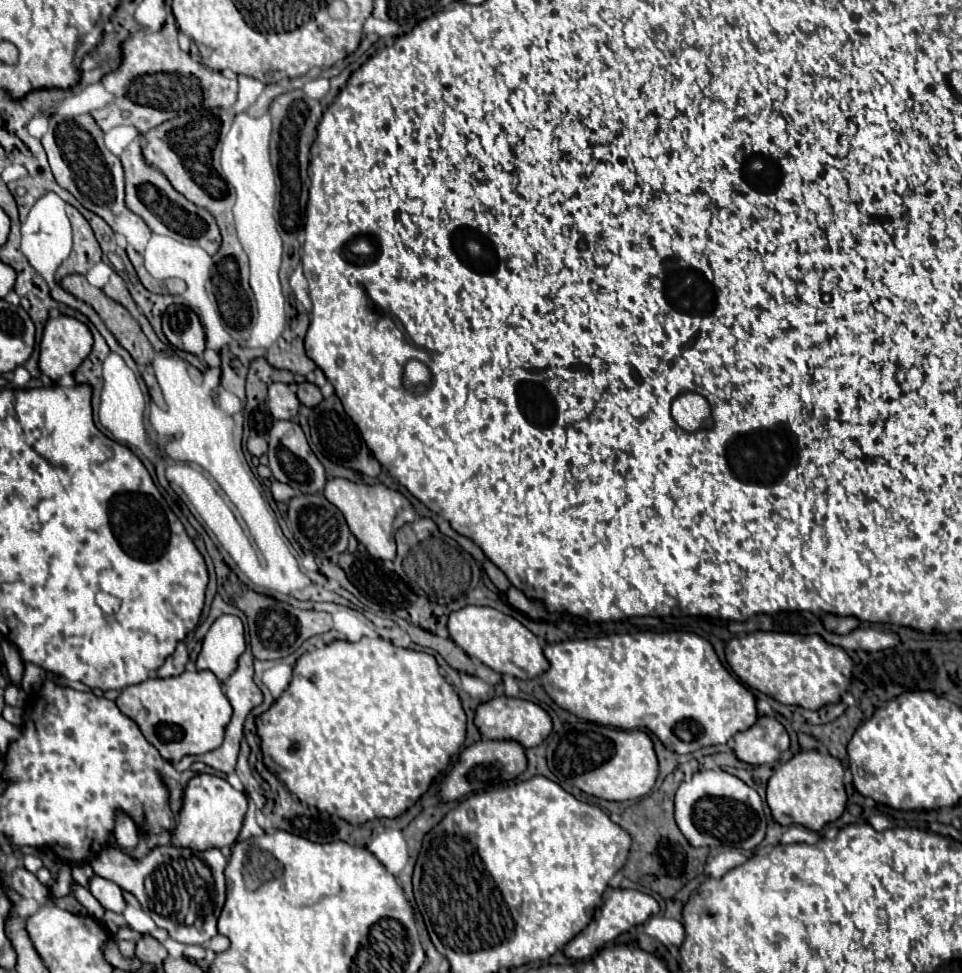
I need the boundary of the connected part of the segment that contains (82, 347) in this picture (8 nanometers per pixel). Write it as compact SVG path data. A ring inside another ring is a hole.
M68 315L48 317L40 341L40 371L56 381L66 373L74 373L90 355L90 349L92 333L88 325Z

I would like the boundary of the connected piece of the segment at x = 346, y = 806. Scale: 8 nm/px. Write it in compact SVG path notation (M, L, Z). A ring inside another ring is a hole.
M362 637L360 641L334 641L324 647L316 647L302 657L298 657L292 681L286 687L286 691L272 703L268 711L256 717L256 729L262 741L262 755L266 759L268 771L272 771L302 803L308 803L320 811L328 811L330 815L336 815L348 823L364 823L378 817L398 817L408 807L412 807L430 787L432 779L444 771L450 763L450 757L460 751L466 735L466 715L460 705L458 693L452 689L452 685L446 683L446 679L438 673L438 663L430 653L424 651L412 651L396 647L392 641L384 641L382 637Z

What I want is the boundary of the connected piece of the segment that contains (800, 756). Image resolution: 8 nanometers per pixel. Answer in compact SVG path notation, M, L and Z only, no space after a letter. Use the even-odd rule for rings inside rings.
M800 751L772 773L766 787L766 801L780 825L804 825L810 831L820 831L826 823L836 821L844 813L844 767L832 755Z

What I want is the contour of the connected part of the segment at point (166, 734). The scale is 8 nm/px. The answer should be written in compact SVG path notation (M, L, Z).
M184 671L174 677L152 677L128 685L122 689L116 705L140 727L142 735L166 761L180 761L186 755L200 755L216 749L232 717L230 701L224 697L222 683L212 671Z

